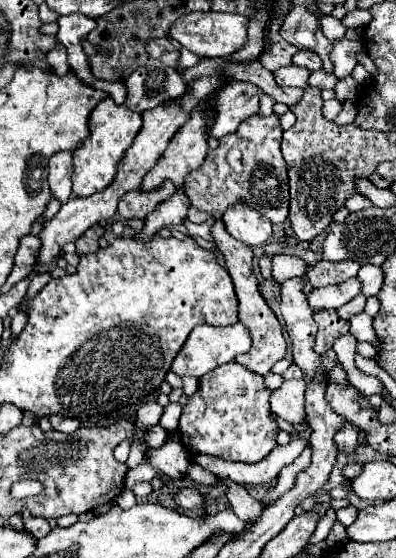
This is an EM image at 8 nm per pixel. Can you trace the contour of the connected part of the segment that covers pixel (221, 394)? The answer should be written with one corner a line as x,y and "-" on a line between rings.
230,361
198,381
198,391
184,405
180,417
182,443
194,453
214,455
226,461
258,463
276,447
278,425
270,411
270,391
264,387
264,377

